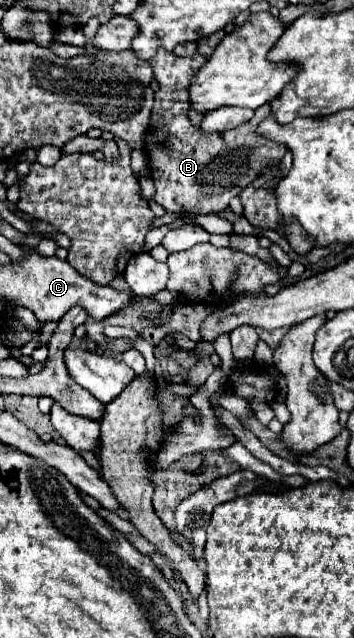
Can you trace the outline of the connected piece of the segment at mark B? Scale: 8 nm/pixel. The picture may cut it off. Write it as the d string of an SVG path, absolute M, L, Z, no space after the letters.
M157 50L155 58L149 60L155 78L159 82L159 90L155 92L155 108L153 108L153 116L151 116L151 130L147 134L147 142L145 142L145 154L149 156L149 166L155 168L157 172L153 174L153 182L155 182L155 194L153 200L157 204L161 204L167 212L191 212L191 214L217 214L223 212L229 206L229 200L239 196L241 190L251 184L255 178L261 176L261 172L265 172L269 166L279 164L281 158L285 156L287 148L285 146L277 146L277 142L269 142L265 138L257 138L255 134L255 126L269 116L271 106L265 104L259 110L255 110L255 118L251 122L241 124L237 130L227 130L221 134L201 134L201 128L193 128L187 112L189 112L189 82L193 78L193 74L205 64L205 56L201 54L193 54L193 56L185 56L179 58L173 52L167 50Z

